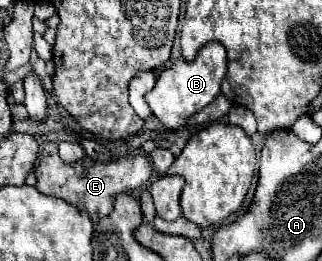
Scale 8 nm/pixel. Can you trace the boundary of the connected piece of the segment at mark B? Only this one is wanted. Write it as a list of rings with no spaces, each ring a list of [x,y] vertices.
[[[208,42],[194,58],[194,62],[186,62],[184,58],[176,60],[170,68],[164,68],[156,80],[156,86],[146,94],[146,102],[152,110],[152,114],[168,128],[168,130],[180,130],[186,126],[186,120],[200,112],[204,106],[208,106],[218,94],[220,94],[220,84],[222,84],[222,78],[226,76],[226,48],[220,44],[220,42]]]

